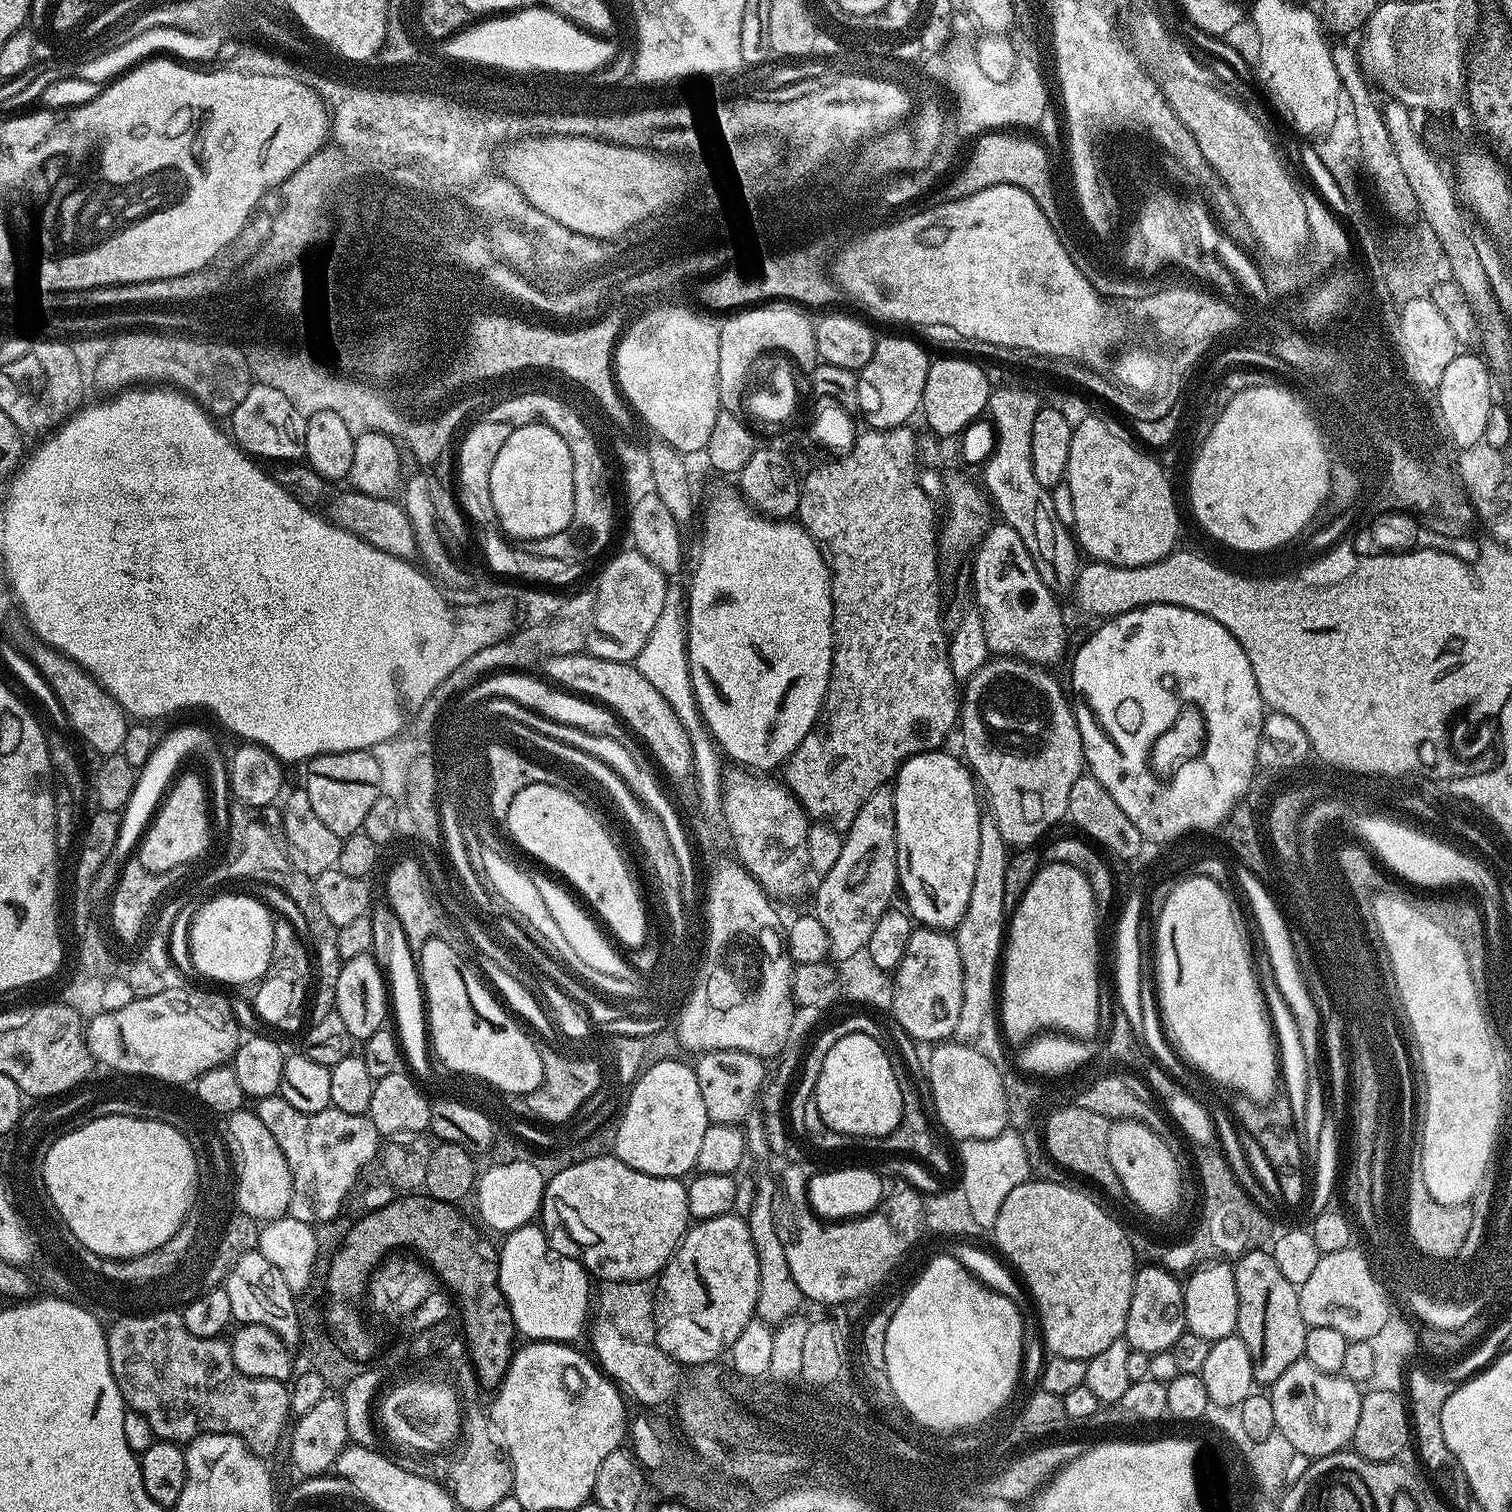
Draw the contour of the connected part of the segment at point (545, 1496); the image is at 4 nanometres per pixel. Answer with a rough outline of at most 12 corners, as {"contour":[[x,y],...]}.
{"contour":[[528,1342],[490,1404],[526,1510],[589,1503],[621,1389]]}

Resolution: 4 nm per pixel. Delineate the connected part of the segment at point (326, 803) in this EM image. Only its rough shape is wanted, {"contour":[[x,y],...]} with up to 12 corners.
{"contour":[[348,752],[348,776],[306,766],[302,786],[342,838],[363,829],[382,794],[381,761]]}

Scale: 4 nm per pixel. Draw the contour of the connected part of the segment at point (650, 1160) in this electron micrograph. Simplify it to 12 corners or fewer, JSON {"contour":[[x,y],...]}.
{"contour":[[660,1061],[633,1085],[615,1156],[687,1177],[710,1121],[695,1067]]}

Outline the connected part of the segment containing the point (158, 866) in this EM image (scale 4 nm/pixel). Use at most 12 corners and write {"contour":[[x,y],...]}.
{"contour":[[182,777],[155,809],[138,844],[150,871],[199,861],[210,796]]}

